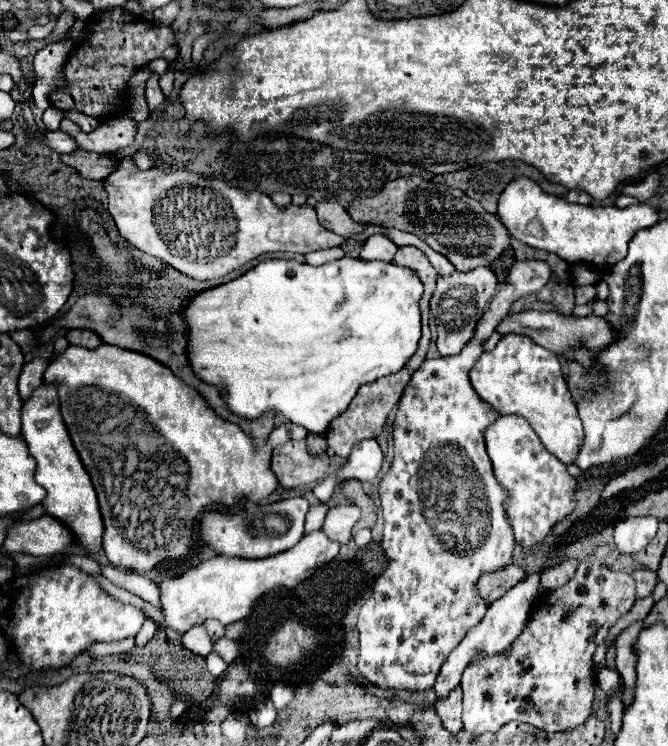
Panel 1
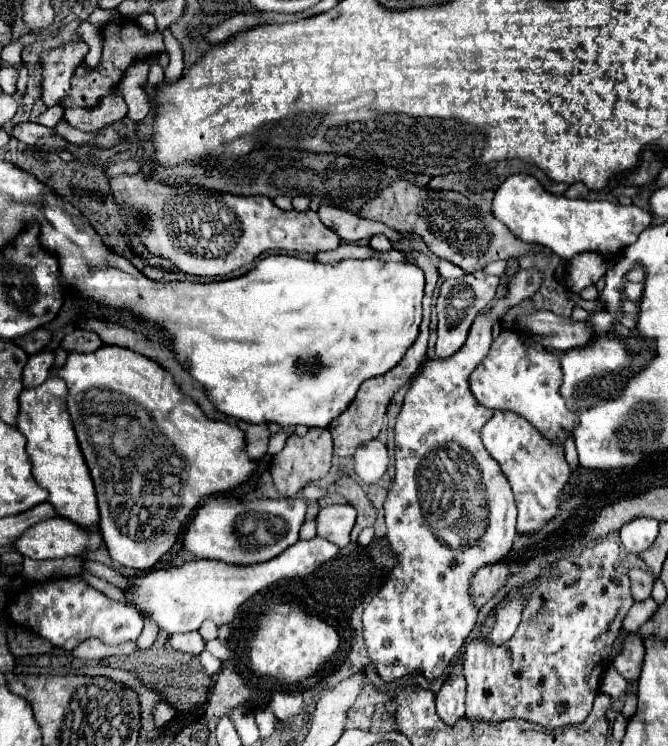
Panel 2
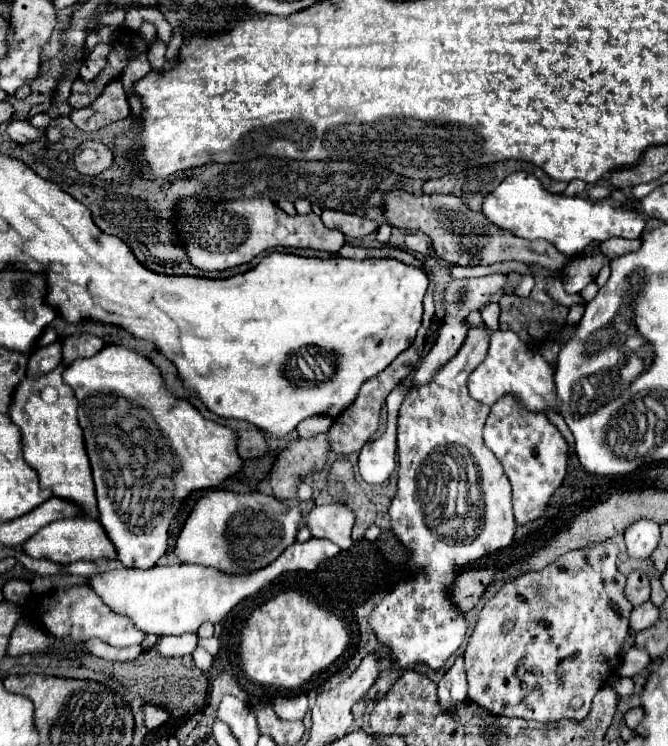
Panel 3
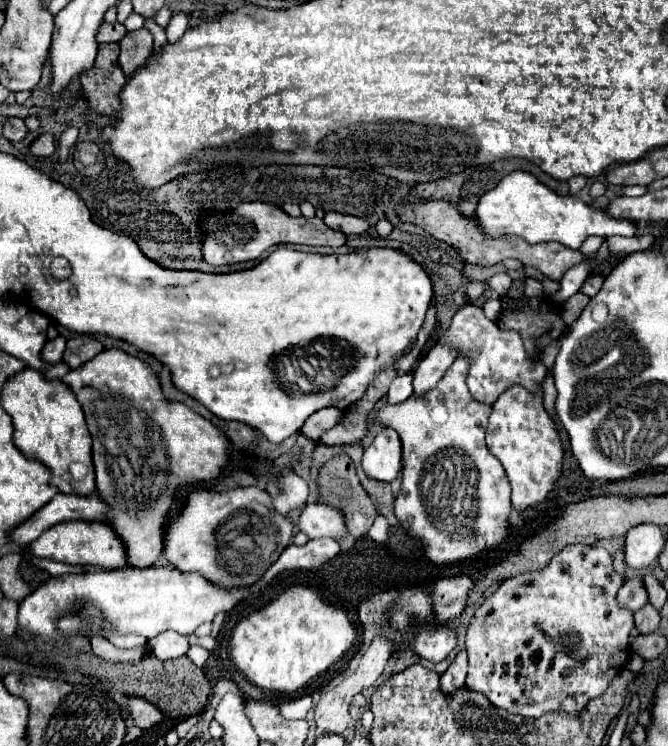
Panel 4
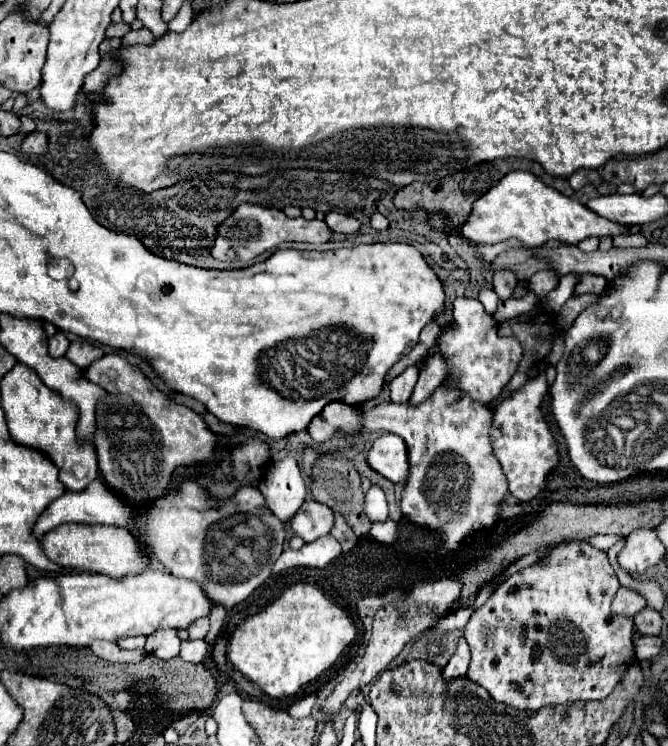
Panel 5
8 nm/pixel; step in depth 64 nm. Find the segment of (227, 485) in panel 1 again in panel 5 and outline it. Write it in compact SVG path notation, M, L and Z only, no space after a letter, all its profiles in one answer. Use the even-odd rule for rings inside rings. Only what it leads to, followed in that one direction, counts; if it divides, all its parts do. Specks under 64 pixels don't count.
M108 354L96 360L90 368L84 370L84 378L110 394L96 410L96 454L100 472L108 486L112 486L134 504L144 504L158 498L166 490L168 480L176 468L190 466L212 456L216 438L204 420L182 404L172 402L170 406L170 400L152 388L146 376L120 354ZM132 388L150 388L146 402L140 402L132 394Z

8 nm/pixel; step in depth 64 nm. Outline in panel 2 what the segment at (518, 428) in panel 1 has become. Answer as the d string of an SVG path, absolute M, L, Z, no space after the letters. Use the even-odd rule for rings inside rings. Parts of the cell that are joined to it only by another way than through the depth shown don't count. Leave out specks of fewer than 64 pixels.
M494 410L494 416L482 428L482 442L492 458L498 460L504 476L512 486L518 508L516 530L522 534L530 534L542 528L544 522L558 512L560 492L570 478L570 466L564 456L564 446L548 440L538 428L524 420L524 416L508 410Z

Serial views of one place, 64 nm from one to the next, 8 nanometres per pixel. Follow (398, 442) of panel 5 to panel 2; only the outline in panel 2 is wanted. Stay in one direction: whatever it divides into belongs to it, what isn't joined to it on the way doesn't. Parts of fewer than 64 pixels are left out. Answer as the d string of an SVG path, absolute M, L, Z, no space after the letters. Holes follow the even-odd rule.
M370 440L354 454L354 470L366 484L376 484L390 466L390 450L380 440Z

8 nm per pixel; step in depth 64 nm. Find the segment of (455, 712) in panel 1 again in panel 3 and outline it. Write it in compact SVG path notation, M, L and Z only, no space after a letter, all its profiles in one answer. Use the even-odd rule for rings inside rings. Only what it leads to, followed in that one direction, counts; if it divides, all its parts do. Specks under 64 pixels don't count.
M456 658L454 666L438 682L438 698L444 710L452 710L458 702L466 698L466 676L464 676L464 658Z

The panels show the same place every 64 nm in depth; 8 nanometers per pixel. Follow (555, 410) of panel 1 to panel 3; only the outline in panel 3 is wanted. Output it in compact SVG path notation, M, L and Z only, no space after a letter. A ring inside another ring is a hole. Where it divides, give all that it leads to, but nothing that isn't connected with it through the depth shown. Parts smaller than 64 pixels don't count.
M474 310L472 314L468 314L466 328L486 328L488 338L490 338L490 348L488 348L486 358L482 360L482 364L474 368L474 372L468 378L468 390L472 398L476 398L478 402L486 406L492 406L504 394L516 394L528 410L544 412L550 406L558 410L558 398L556 398L556 388L554 388L554 368L540 354L536 356L532 350L528 350L516 332L512 330L490 332L490 328L484 324L480 316L480 310Z

